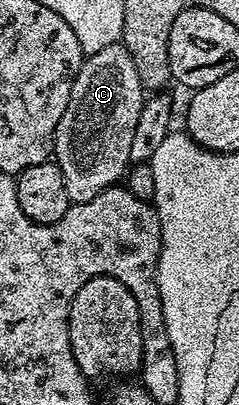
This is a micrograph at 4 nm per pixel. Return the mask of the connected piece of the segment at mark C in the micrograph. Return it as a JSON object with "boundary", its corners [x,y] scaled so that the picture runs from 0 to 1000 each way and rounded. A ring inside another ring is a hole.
{"boundary":[[[469,109],[406,126],[393,138],[356,138],[331,183],[297,212],[297,242],[280,252],[280,272],[264,272],[264,291],[247,291],[247,311],[230,321],[218,383],[230,402],[264,420],[264,440],[280,449],[280,479],[310,504],[381,499],[431,469],[477,462],[490,444],[527,432],[548,398],[548,341],[565,331],[565,311],[582,311],[590,264],[607,259],[615,227],[594,217],[569,183],[565,156],[548,148],[523,114]]]}

